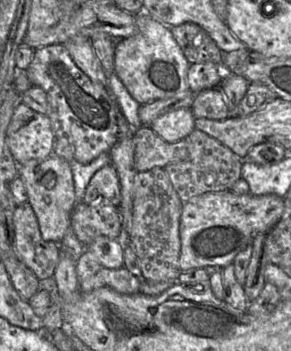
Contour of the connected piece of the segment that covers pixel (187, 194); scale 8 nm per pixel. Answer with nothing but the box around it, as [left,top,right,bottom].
[163,129,244,202]

